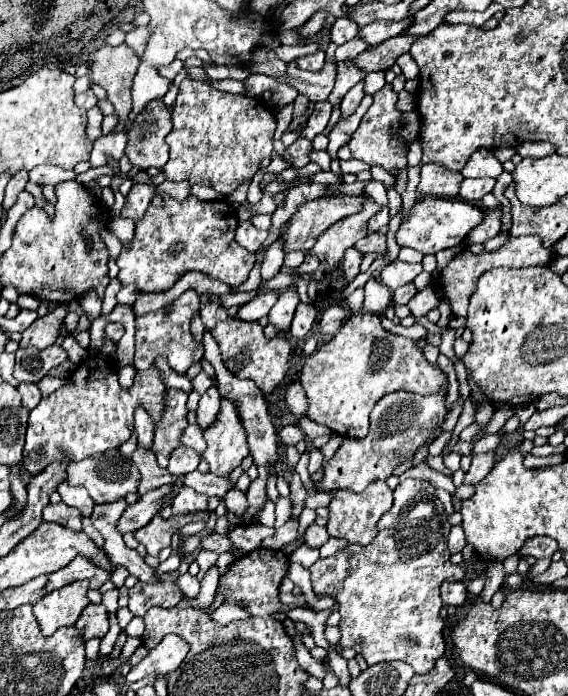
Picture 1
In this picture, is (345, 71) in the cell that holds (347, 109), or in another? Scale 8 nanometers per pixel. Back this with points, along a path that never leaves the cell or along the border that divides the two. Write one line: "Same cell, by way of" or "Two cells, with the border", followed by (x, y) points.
Two cells, with the border (340, 105), (342, 103), (342, 100), (344, 99), (344, 96), (355, 85), (357, 85), (358, 82), (363, 81)

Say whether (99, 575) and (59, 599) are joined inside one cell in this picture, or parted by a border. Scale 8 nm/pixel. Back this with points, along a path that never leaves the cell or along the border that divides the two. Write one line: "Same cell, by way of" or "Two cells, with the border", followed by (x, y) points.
Two cells, with the border (47, 593), (53, 592), (54, 590), (59, 590), (60, 588), (68, 586), (68, 584), (73, 584), (78, 580), (89, 581), (89, 589)

